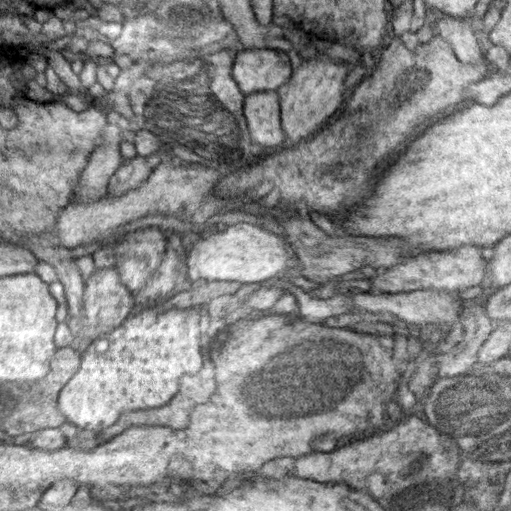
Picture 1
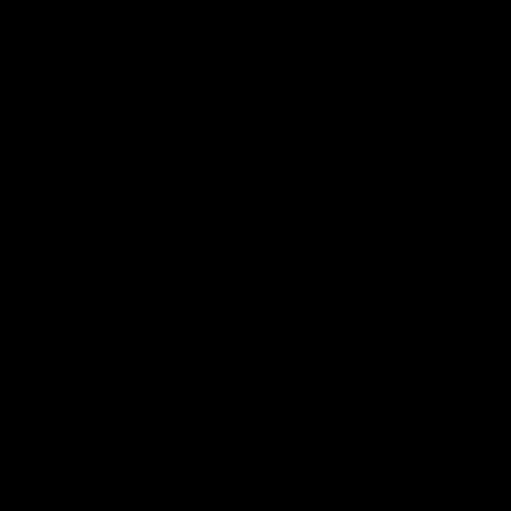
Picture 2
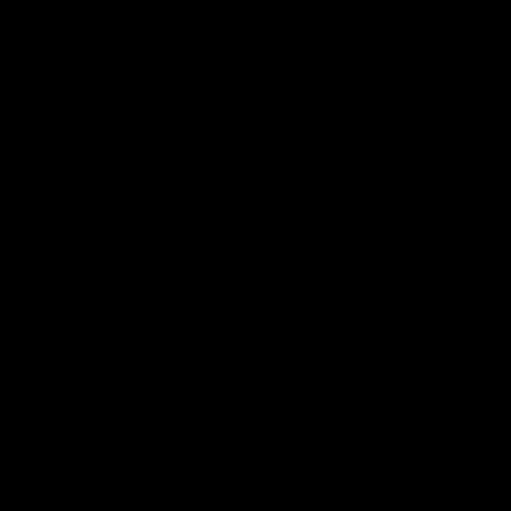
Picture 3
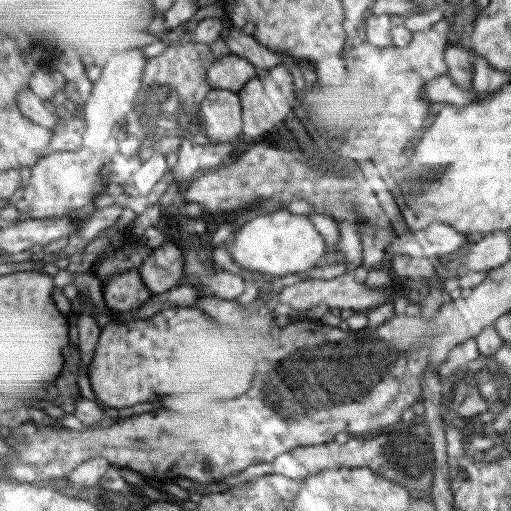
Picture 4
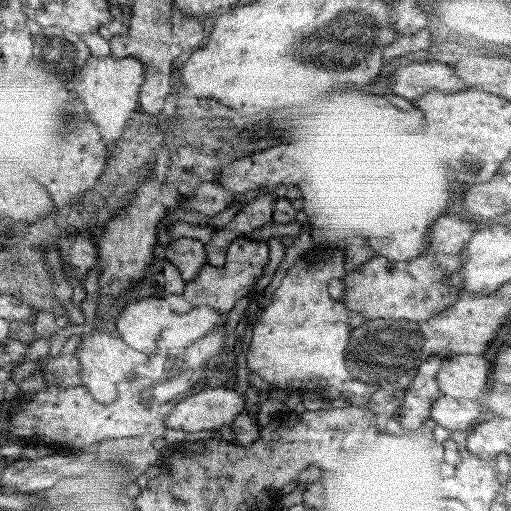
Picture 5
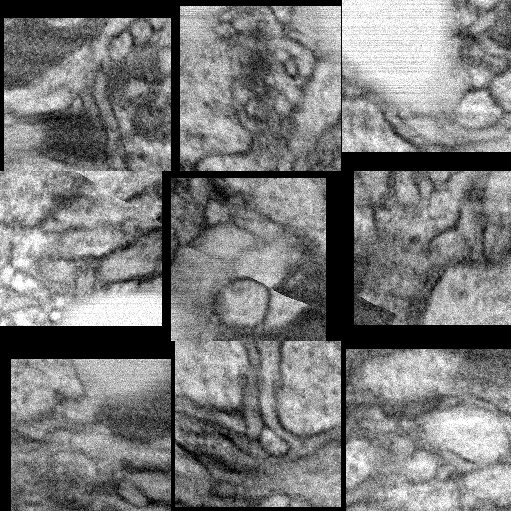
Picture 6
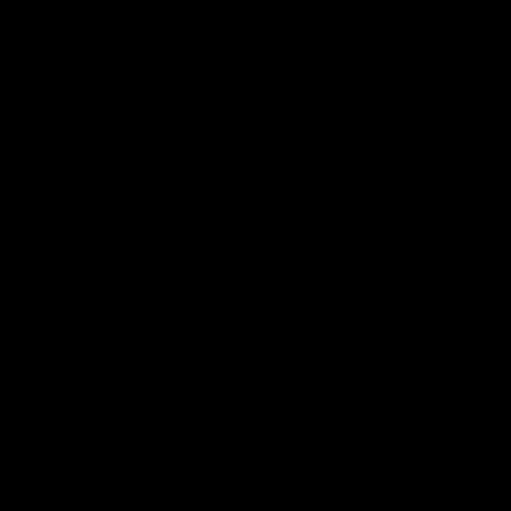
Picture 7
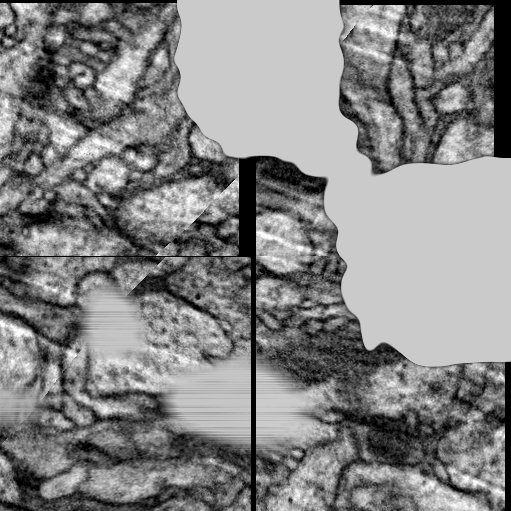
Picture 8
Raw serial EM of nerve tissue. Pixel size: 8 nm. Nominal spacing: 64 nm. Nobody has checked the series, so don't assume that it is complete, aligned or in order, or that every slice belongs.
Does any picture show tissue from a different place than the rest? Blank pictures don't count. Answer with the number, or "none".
5

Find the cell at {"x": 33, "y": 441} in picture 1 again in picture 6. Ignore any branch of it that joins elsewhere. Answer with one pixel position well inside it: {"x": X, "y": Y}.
{"x": 270, "y": 442}

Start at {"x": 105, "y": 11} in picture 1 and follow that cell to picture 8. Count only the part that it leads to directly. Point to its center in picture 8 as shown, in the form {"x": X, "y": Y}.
{"x": 95, "y": 9}

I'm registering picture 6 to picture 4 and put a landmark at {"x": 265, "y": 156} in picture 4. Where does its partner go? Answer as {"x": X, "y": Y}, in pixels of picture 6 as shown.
{"x": 434, "y": 355}

